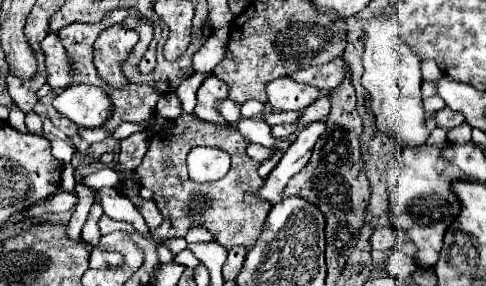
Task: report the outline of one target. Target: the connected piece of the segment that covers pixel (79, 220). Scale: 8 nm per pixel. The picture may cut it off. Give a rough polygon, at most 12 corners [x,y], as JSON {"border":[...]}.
{"border":[[77,185],[79,198],[67,227],[70,239],[80,239],[93,203],[91,190]]}

